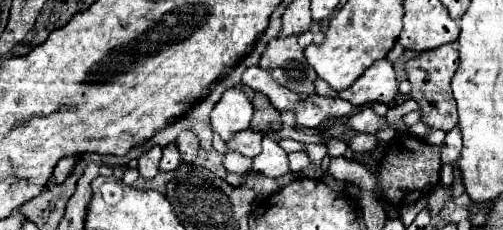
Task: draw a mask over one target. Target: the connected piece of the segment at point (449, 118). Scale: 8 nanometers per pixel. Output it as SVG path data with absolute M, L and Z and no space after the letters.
M442 45L438 49L430 49L406 63L408 81L412 83L412 99L416 99L420 103L422 121L426 125L430 125L432 129L450 131L452 127L458 125L456 99L452 99L452 87L450 87L450 81L452 81L456 69L458 69L456 45Z

